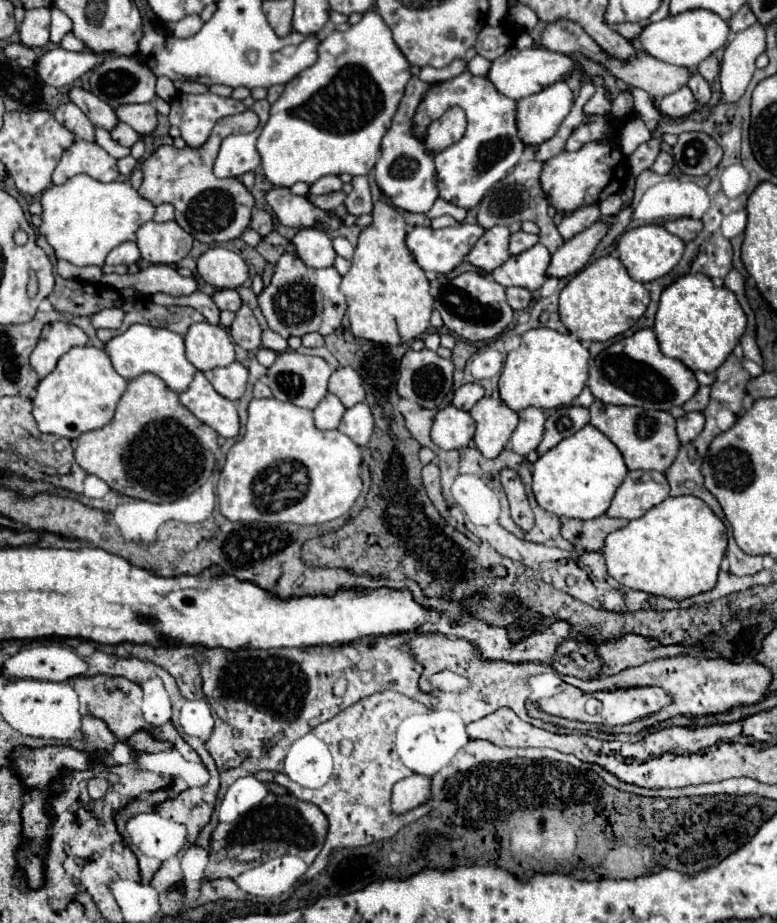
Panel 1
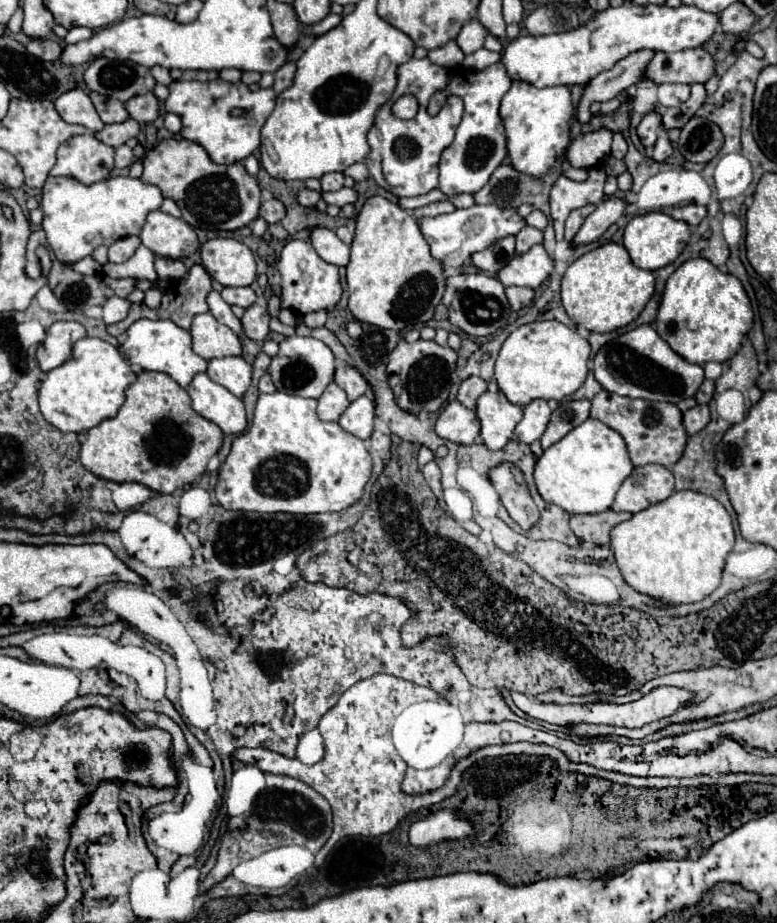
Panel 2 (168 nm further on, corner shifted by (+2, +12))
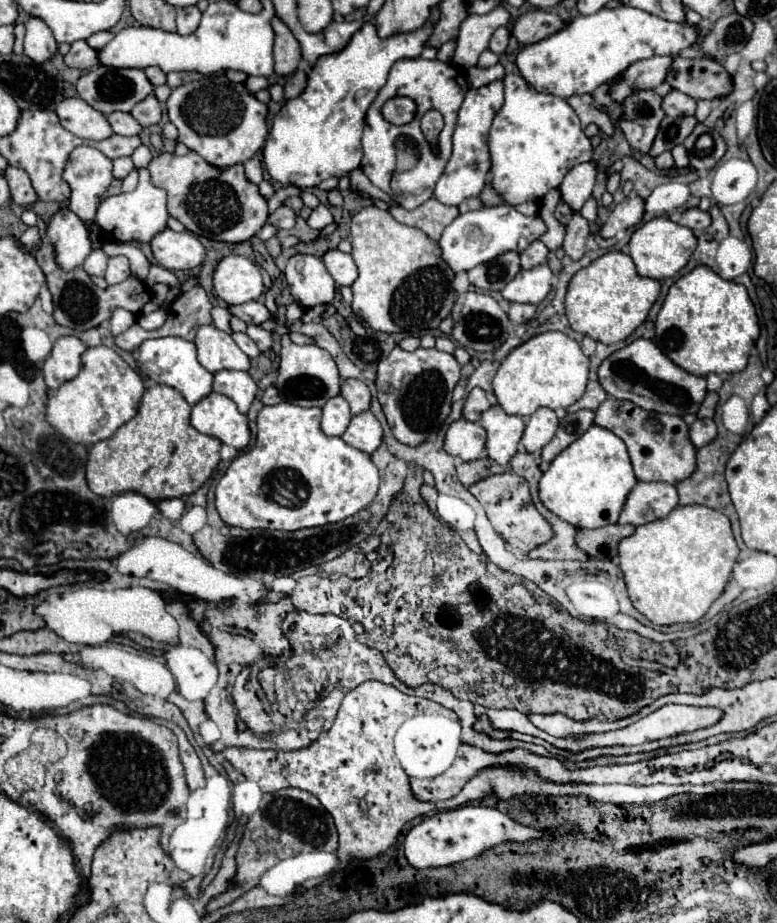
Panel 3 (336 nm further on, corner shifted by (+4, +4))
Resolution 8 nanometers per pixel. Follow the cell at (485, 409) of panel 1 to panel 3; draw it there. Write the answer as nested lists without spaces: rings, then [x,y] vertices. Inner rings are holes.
[[[496,404],[482,414],[480,424],[488,432],[486,454],[502,466],[508,464],[512,456],[518,452],[518,444],[524,432],[524,418],[510,416]]]

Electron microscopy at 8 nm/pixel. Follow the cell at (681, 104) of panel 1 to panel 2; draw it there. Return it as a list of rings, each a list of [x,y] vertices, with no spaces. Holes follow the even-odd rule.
[[[660,84],[658,86],[658,102],[666,108],[670,106],[680,106],[686,102],[690,96],[690,86],[688,84]]]

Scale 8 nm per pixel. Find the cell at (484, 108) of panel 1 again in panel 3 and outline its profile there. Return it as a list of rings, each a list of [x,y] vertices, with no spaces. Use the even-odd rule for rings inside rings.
[[[492,82],[482,88],[468,90],[464,104],[458,112],[458,122],[454,130],[454,150],[448,160],[444,174],[440,176],[440,184],[434,188],[434,196],[446,206],[458,206],[462,200],[480,194],[486,184],[490,172],[490,150],[488,150],[488,130],[492,118],[504,104],[504,86],[502,82]]]

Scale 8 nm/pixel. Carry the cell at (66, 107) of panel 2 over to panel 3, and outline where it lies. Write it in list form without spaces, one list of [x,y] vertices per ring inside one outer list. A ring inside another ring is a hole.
[[[66,98],[56,106],[56,114],[60,124],[76,134],[78,138],[86,140],[104,140],[110,138],[114,132],[104,114],[88,106],[82,98]]]

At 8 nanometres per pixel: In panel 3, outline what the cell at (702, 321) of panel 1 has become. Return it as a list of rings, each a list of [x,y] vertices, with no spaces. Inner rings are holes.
[[[698,266],[670,286],[664,306],[656,318],[654,342],[686,372],[708,376],[744,370],[758,336],[758,316],[746,288],[720,278],[708,266]]]

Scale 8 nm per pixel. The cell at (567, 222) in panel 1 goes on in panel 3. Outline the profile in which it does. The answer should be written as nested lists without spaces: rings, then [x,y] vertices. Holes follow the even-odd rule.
[[[574,214],[566,226],[566,240],[564,240],[564,252],[572,260],[580,260],[586,254],[586,240],[590,236],[590,226],[588,222],[580,216]]]

